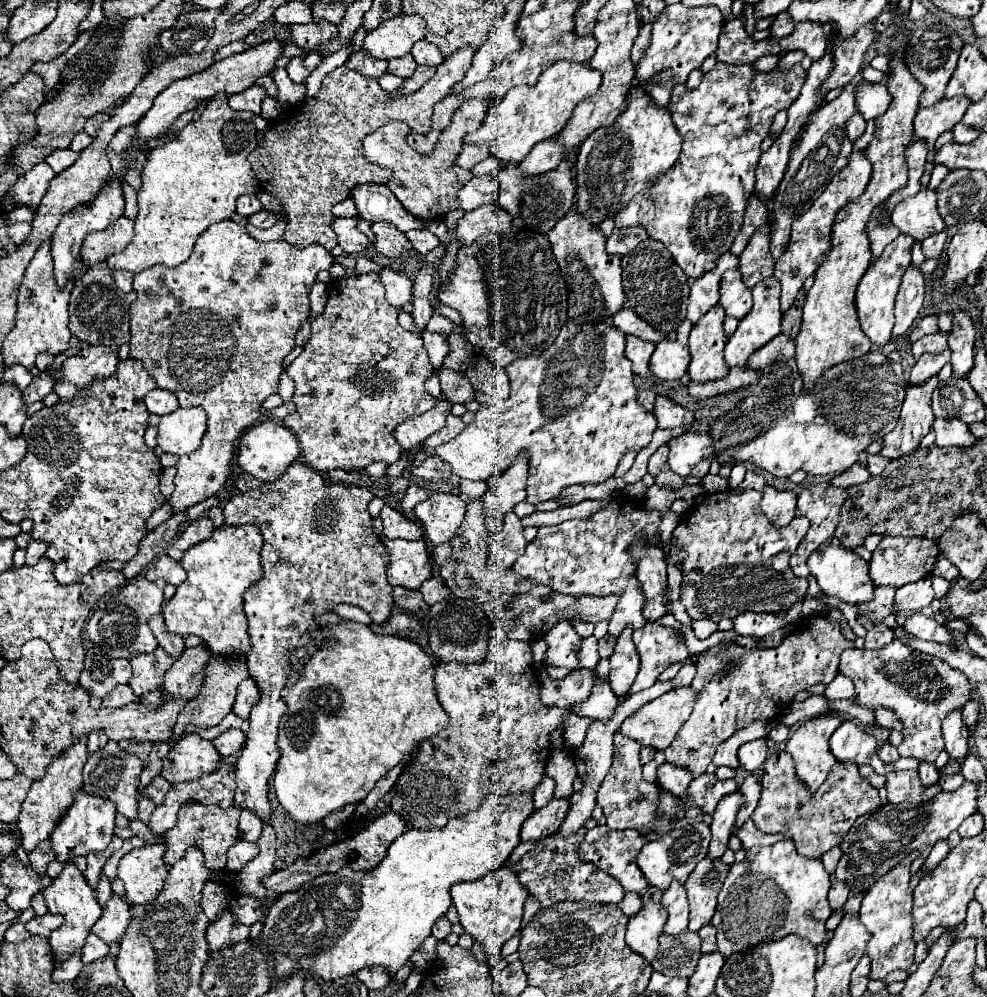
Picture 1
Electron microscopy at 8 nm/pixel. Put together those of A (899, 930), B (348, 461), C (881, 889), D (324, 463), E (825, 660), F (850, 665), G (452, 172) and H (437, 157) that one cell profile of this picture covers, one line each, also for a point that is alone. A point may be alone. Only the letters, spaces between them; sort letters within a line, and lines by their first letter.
A C
B D
E
F
G H

